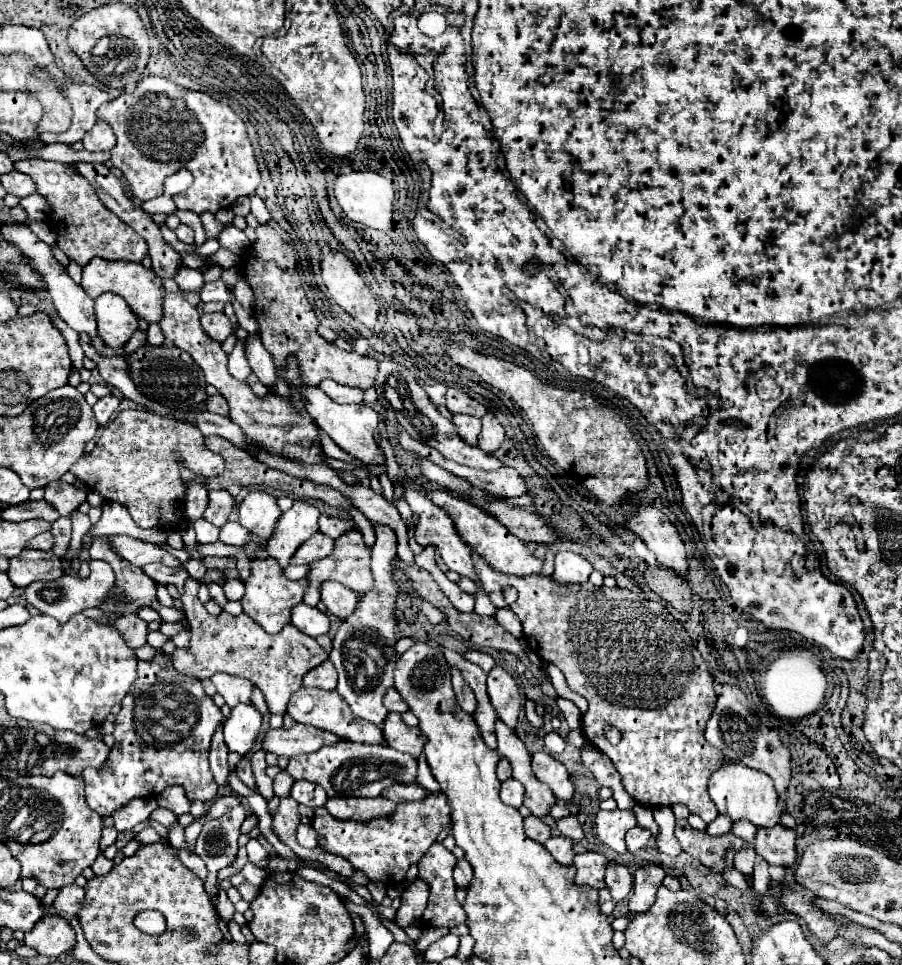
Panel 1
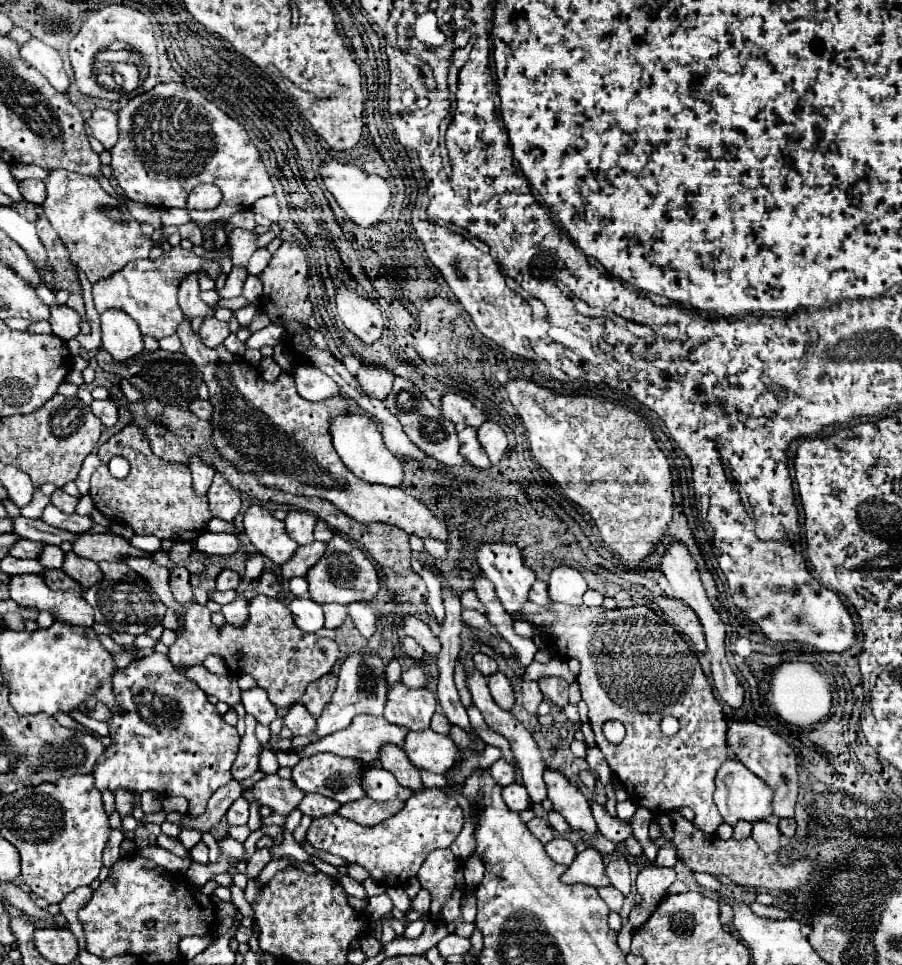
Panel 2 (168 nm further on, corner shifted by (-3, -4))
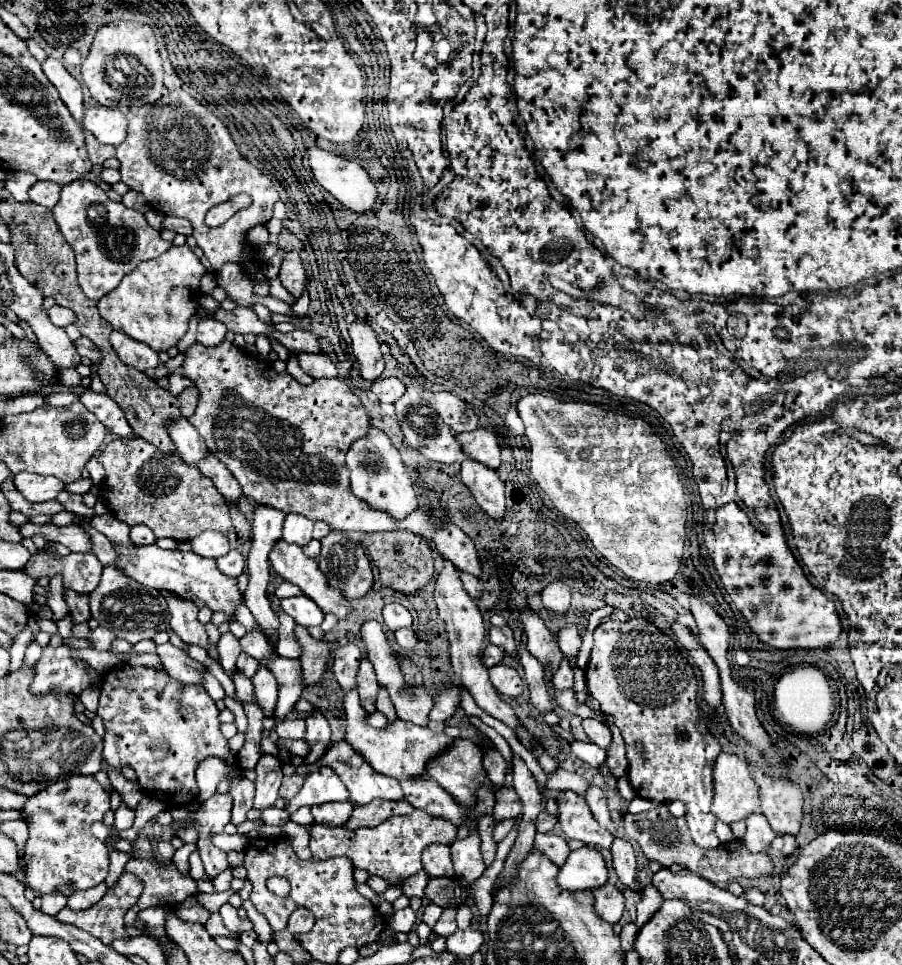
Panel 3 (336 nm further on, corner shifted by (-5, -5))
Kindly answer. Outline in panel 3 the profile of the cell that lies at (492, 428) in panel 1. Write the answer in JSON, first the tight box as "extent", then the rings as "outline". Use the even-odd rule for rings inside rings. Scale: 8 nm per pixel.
{"extent":[456,429,500,469],"outline":[[[474,429],[474,431],[464,431],[458,433],[456,439],[462,445],[462,451],[468,459],[472,461],[480,461],[482,465],[490,467],[490,469],[498,469],[500,467],[500,445],[496,441],[496,435],[488,429]]]}

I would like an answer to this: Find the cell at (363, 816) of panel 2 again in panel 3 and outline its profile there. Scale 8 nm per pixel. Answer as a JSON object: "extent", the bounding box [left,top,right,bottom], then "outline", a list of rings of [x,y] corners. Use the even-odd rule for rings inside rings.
{"extent":[346,799,414,829],"outline":[[[374,799],[366,805],[356,805],[352,817],[346,823],[346,829],[358,829],[358,827],[376,827],[382,821],[386,821],[392,815],[406,815],[412,813],[414,807],[400,799],[400,801],[384,801],[384,799]]]}

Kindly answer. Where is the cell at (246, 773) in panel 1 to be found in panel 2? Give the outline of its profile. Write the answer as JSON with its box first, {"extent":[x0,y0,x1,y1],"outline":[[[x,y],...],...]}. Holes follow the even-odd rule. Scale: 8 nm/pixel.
{"extent":[232,716,262,782],"outline":[[[246,716],[246,736],[240,742],[238,748],[238,756],[234,760],[234,768],[232,768],[232,778],[242,782],[250,776],[254,776],[258,772],[258,754],[262,750],[262,746],[258,744],[256,736],[254,736],[254,718]]]}

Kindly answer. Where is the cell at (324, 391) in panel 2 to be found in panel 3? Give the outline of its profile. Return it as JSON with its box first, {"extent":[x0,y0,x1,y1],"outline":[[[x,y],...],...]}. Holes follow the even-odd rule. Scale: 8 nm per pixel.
{"extent":[296,351,338,379],"outline":[[[296,351],[298,363],[300,367],[312,375],[314,379],[322,379],[322,377],[338,377],[336,365],[332,363],[332,359],[326,353],[304,353],[304,351]]]}

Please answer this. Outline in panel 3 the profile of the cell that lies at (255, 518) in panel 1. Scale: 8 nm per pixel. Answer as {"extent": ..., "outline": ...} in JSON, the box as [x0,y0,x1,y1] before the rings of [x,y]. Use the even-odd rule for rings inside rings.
{"extent":[270,541,354,619],"outline":[[[278,541],[278,543],[274,545],[272,553],[270,553],[270,563],[272,563],[274,571],[276,571],[284,581],[288,581],[288,583],[292,583],[292,585],[298,585],[298,587],[302,589],[302,593],[304,593],[306,597],[310,597],[310,599],[320,607],[322,613],[334,613],[338,619],[346,619],[346,617],[354,611],[352,605],[350,605],[350,601],[346,601],[344,595],[340,593],[340,589],[336,589],[336,587],[332,587],[332,585],[328,583],[328,577],[320,571],[318,561],[316,561],[316,559],[310,559],[310,557],[306,557],[306,555],[302,553],[302,547],[290,545],[290,543],[286,543],[286,541]]]}

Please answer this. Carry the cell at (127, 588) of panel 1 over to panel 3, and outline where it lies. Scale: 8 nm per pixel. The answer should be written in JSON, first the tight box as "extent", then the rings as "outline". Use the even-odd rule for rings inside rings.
{"extent":[90,565,170,643],"outline":[[[108,565],[102,573],[102,581],[98,589],[90,593],[90,611],[92,617],[98,621],[100,627],[110,629],[118,639],[126,639],[128,643],[138,643],[142,639],[152,639],[158,631],[170,629],[168,625],[168,603],[164,601],[162,593],[156,589],[148,589],[116,567]]]}

